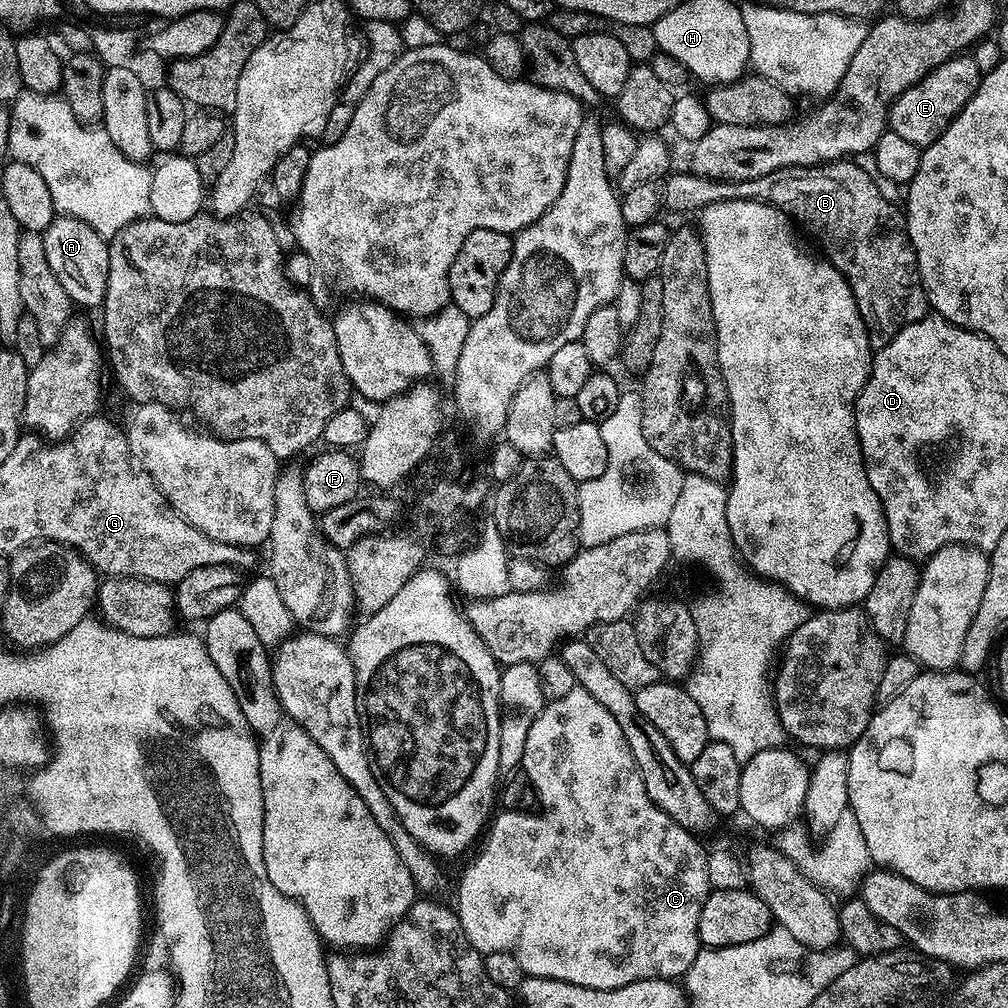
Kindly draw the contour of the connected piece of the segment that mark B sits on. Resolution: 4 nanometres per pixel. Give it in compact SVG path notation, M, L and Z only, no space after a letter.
M838 160L831 164L818 164L815 168L783 168L777 172L762 174L762 178L749 180L711 180L691 170L676 170L663 181L662 204L667 211L669 208L672 212L699 214L706 206L718 202L757 200L782 210L801 229L809 228L816 235L817 242L824 247L823 255L846 278L854 294L854 302L869 330L868 345L875 350L890 343L897 332L910 326L910 322L918 322L929 315L930 309L924 283L920 280L920 271L916 265L916 251L910 242L908 221L901 205L896 202L891 204L884 197L883 190L879 188L881 185L874 179L873 173L863 172L856 164L859 163Z

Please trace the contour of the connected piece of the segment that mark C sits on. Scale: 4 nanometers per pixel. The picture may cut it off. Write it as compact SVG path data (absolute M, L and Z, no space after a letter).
M579 686L570 690L566 698L547 701L534 726L530 726L520 768L536 789L539 803L545 804L548 809L541 816L504 810L500 812L500 817L497 815L487 825L486 835L479 845L480 853L465 866L464 873L460 876L460 889L456 892L454 911L460 917L462 930L466 930L466 938L470 938L472 945L482 954L498 950L514 954L524 973L529 976L561 980L594 990L614 990L630 986L630 982L643 980L676 980L687 974L702 947L698 934L698 918L710 891L708 852L696 841L699 839L693 833L678 826L678 822L667 816L652 801L650 794L646 794L646 786L642 786L642 774L638 774L634 754L630 754L630 746L622 734L622 726L614 722L614 714L610 714L610 710L602 706L602 702L590 698L590 694L586 694L586 690Z

